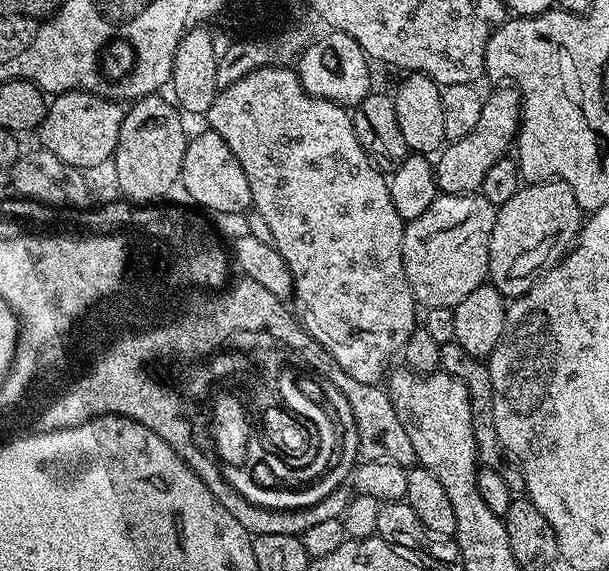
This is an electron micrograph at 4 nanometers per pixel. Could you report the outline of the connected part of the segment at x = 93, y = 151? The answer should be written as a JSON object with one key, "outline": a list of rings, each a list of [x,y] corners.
{"outline":[[[64,91],[49,100],[46,115],[36,135],[42,138],[41,146],[56,153],[60,161],[79,169],[109,164],[120,137],[124,107],[121,102],[93,95],[87,91]]]}

